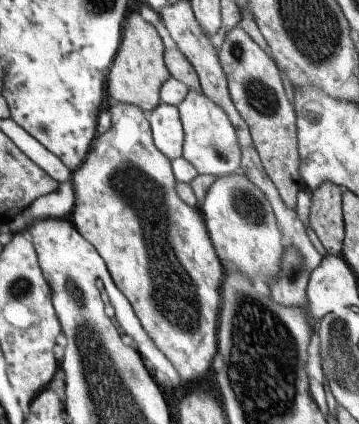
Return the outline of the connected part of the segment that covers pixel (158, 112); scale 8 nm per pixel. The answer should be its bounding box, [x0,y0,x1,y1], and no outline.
[148,103,186,161]

